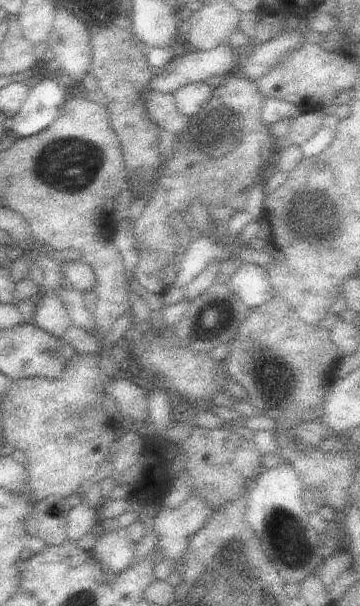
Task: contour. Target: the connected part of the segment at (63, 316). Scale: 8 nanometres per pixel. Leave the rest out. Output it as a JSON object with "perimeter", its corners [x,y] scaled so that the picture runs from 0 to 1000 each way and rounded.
{"perimeter":[[[117,480],[114,498],[103,502],[103,512],[92,515],[89,530],[111,538],[131,551],[181,559],[181,548],[200,538],[200,525],[192,513],[147,482]]]}

